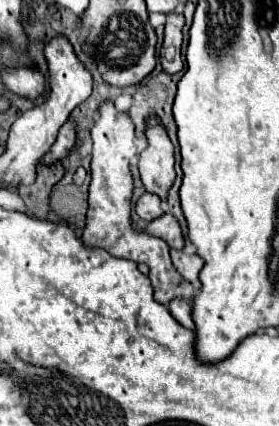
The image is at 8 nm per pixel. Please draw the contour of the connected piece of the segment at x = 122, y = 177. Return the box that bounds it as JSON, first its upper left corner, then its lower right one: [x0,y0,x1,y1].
[82,102,192,306]

